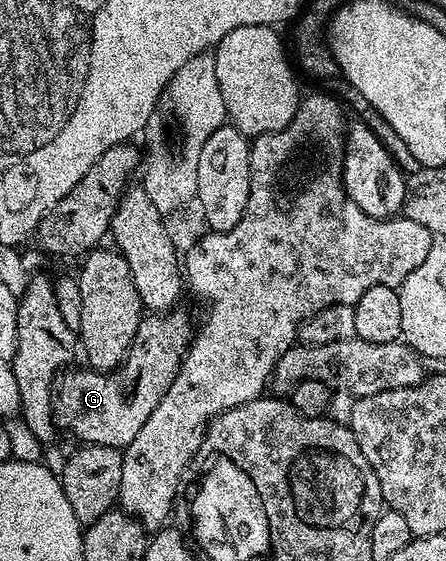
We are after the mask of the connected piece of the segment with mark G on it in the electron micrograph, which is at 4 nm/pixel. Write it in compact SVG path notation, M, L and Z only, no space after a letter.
M179 309L151 312L140 317L137 336L127 350L127 356L123 363L114 372L82 368L83 370L72 369L67 372L72 372L72 374L64 373L53 387L51 400L56 427L60 431L71 430L73 437L80 438L78 441L88 446L127 447L133 440L133 436L137 436L137 432L141 432L145 420L149 420L149 416L153 416L153 408L157 408L157 404L161 404L161 396L165 396L165 392L169 392L169 384L173 384L183 363L183 358L187 355L187 349L191 347L193 322L191 326L190 316Z

